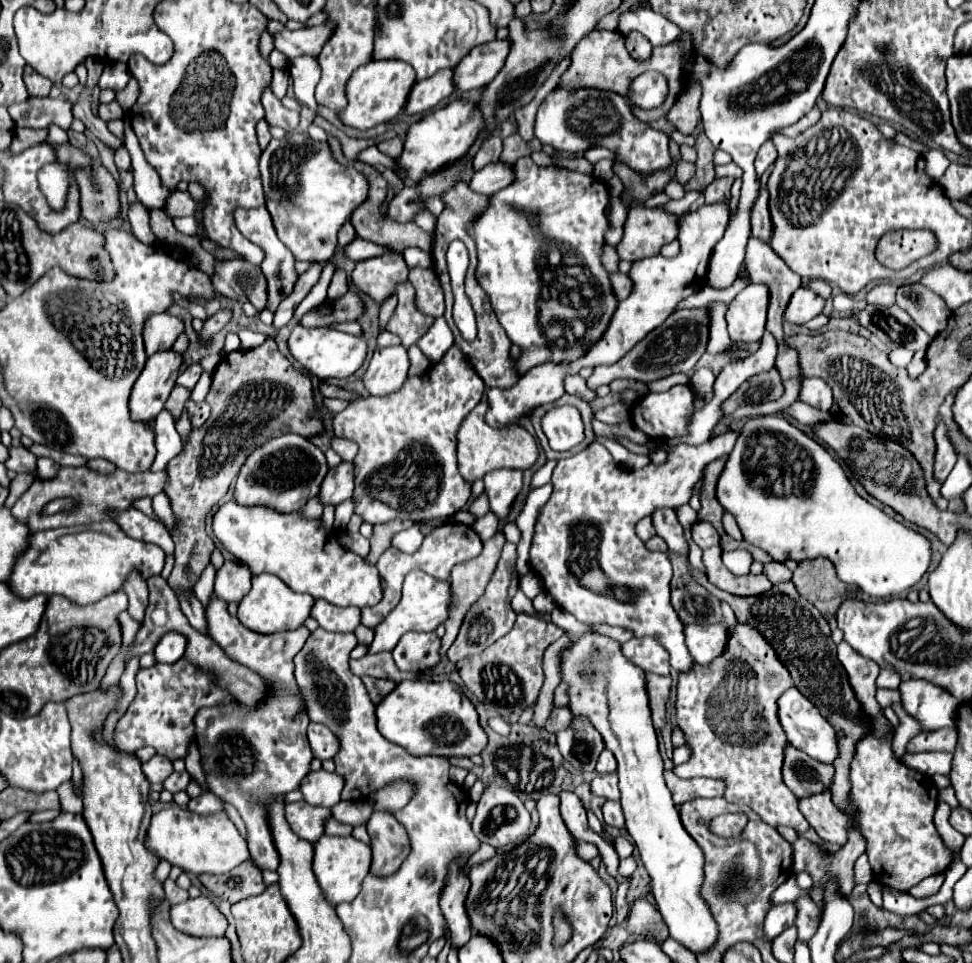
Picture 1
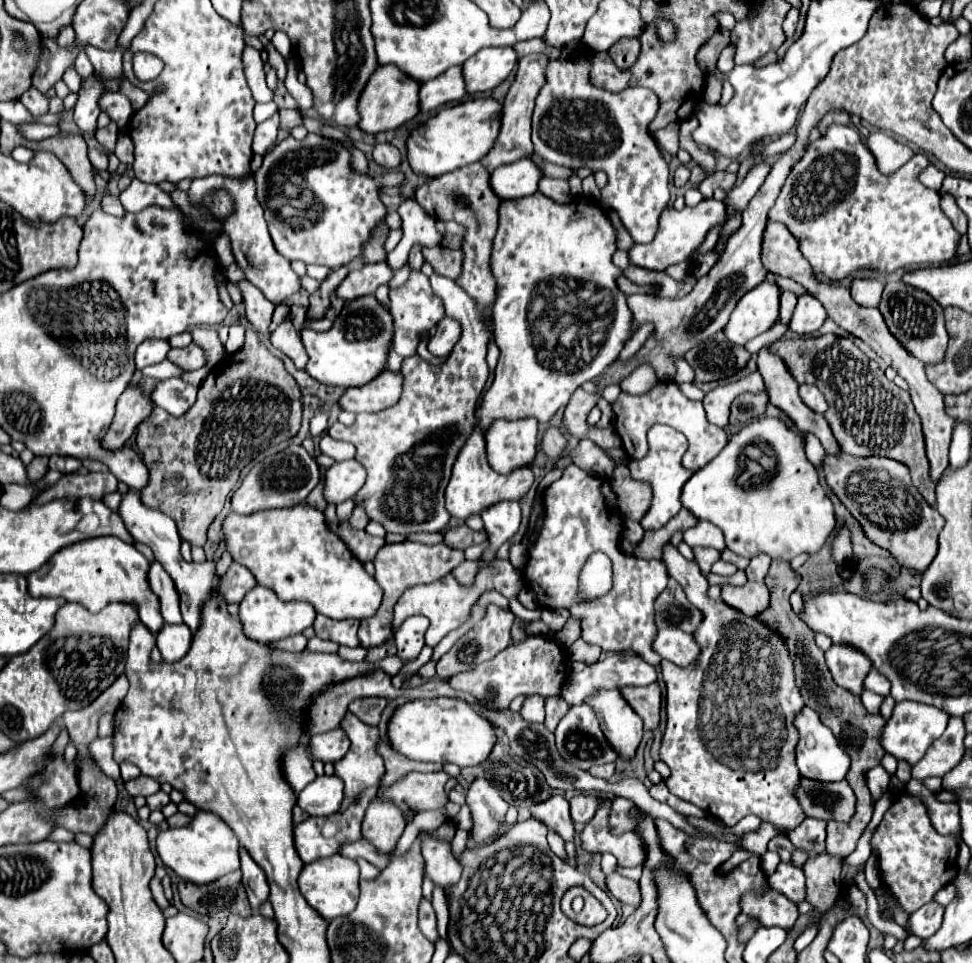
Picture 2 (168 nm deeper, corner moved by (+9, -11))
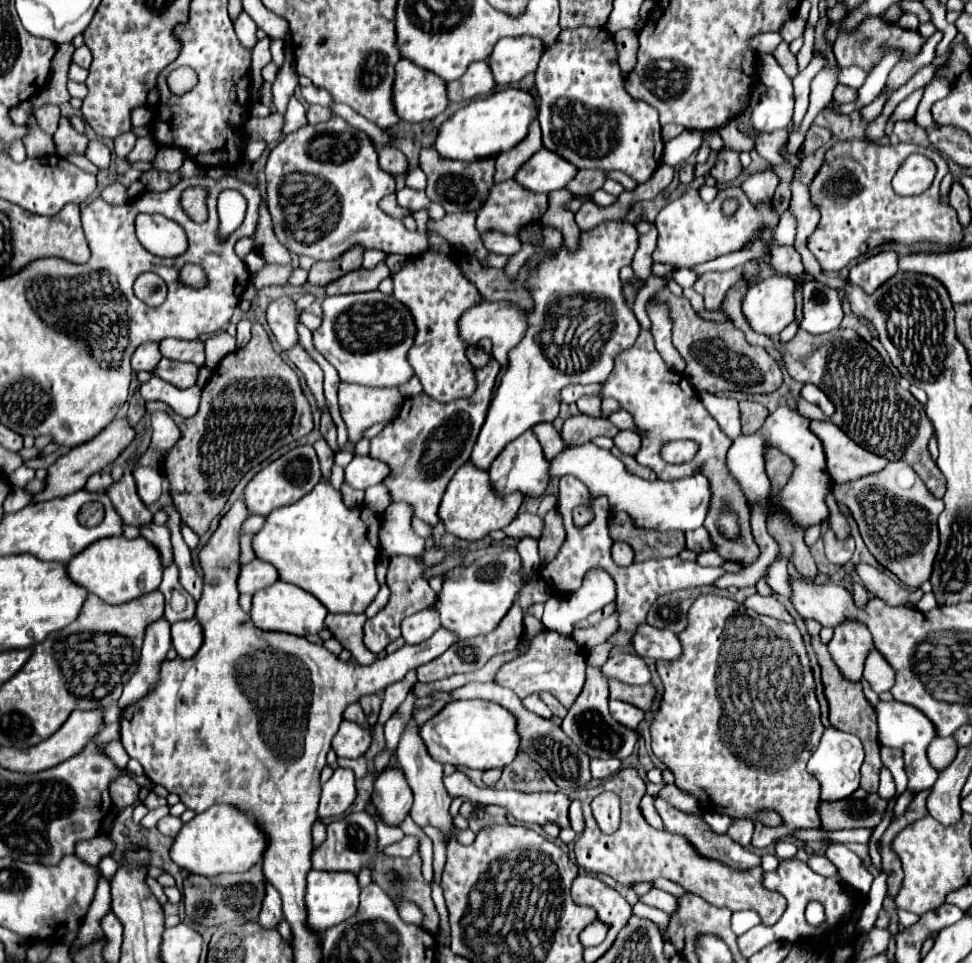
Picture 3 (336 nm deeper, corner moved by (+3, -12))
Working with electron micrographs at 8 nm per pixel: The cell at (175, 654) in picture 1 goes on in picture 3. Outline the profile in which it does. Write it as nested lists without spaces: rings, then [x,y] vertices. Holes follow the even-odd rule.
[[[196,619],[178,621],[172,625],[172,647],[176,649],[178,657],[190,659],[198,653],[202,645],[202,627]]]

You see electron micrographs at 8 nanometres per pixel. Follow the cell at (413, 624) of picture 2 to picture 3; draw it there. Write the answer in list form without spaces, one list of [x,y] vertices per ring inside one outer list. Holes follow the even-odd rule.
[[[432,609],[418,611],[402,621],[402,637],[406,643],[422,643],[432,637],[440,629],[440,617],[432,613]]]

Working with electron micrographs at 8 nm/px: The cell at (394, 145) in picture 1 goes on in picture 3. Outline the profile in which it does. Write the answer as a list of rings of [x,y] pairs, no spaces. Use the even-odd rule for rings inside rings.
[[[382,147],[378,151],[380,157],[380,167],[388,173],[404,173],[408,169],[408,159],[402,151],[398,151],[396,147]]]

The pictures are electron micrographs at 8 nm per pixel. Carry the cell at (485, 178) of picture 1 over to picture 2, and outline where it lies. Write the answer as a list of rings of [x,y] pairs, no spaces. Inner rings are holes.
[[[522,158],[514,164],[496,168],[490,176],[490,184],[498,196],[504,196],[500,200],[514,200],[534,194],[542,176],[542,170],[530,158]]]

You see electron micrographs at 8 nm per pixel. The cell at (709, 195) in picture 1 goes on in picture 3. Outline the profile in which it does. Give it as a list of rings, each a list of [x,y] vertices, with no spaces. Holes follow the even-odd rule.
[[[720,151],[718,163],[710,171],[710,175],[716,179],[718,185],[734,181],[740,173],[742,173],[742,165],[740,165],[740,159],[738,159],[736,151]]]

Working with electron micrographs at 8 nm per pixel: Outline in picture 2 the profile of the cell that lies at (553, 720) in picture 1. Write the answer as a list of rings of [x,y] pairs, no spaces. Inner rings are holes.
[[[548,698],[546,702],[544,702],[544,706],[546,706],[546,728],[550,730],[550,732],[554,732],[554,728],[558,726],[558,722],[562,720],[562,716],[568,712],[568,704],[566,704],[566,700],[564,698]]]

